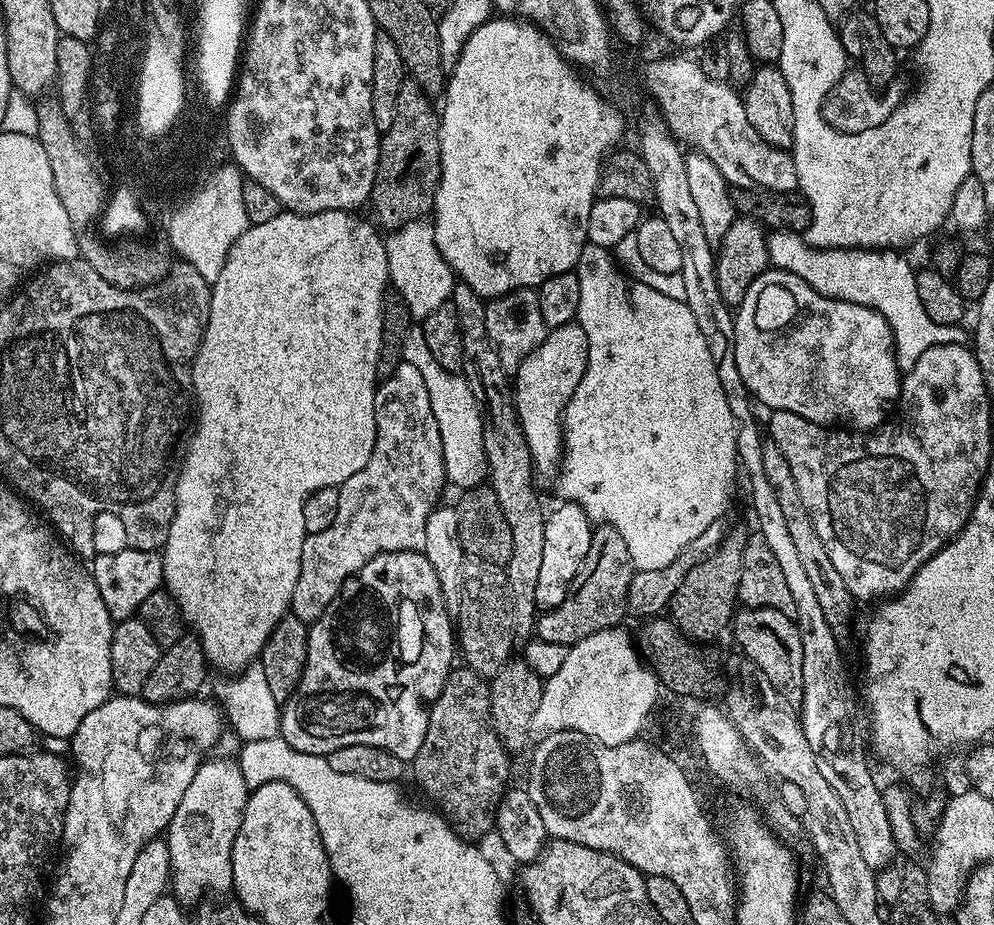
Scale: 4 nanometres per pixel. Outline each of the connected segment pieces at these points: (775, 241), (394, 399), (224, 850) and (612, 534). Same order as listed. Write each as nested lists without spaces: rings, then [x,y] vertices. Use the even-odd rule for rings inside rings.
[[[776,230],[768,236],[771,267],[798,274],[818,294],[878,310],[888,320],[896,343],[896,362],[907,370],[935,344],[958,344],[965,338],[963,327],[939,324],[922,310],[916,272],[899,251],[891,248],[815,248],[799,232]]]
[[[401,362],[394,370],[394,374],[379,381],[374,398],[374,422],[376,423],[376,437],[374,438],[374,450],[370,454],[370,462],[366,462],[366,466],[362,466],[362,470],[358,470],[358,474],[346,478],[346,482],[339,485],[338,515],[334,517],[334,522],[330,522],[330,526],[326,526],[326,530],[322,530],[322,534],[307,534],[304,537],[302,566],[298,574],[298,586],[294,586],[294,598],[290,612],[291,615],[297,616],[305,622],[317,620],[326,610],[326,606],[330,606],[332,599],[340,593],[340,587],[347,580],[351,580],[358,570],[362,570],[362,566],[366,566],[366,562],[370,562],[370,558],[383,552],[423,552],[426,546],[426,518],[432,513],[433,508],[437,507],[436,495],[446,488],[446,477],[442,458],[442,438],[438,434],[438,422],[434,419],[434,410],[430,407],[430,393],[426,390],[426,381],[422,378],[422,373],[415,366]]]
[[[211,760],[195,772],[164,834],[170,850],[170,892],[183,906],[198,904],[205,894],[227,893],[233,882],[233,842],[250,790],[237,761]]]
[[[596,524],[590,538],[590,550],[586,550],[586,558],[582,558],[582,566],[566,598],[562,598],[558,606],[537,615],[535,639],[571,646],[582,642],[582,638],[590,638],[590,634],[598,634],[598,630],[617,627],[628,612],[626,590],[630,590],[633,571],[630,550],[626,550],[622,534],[609,524]]]

